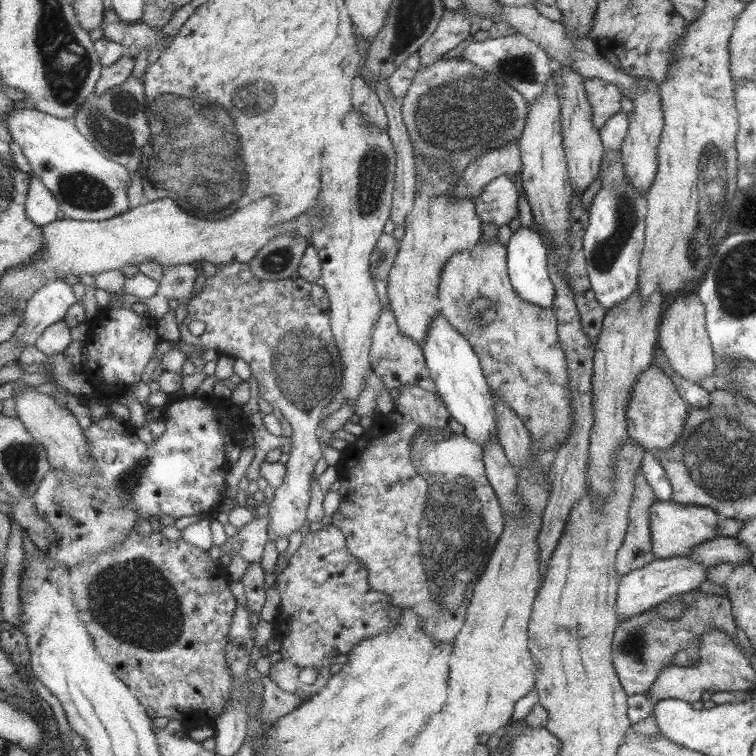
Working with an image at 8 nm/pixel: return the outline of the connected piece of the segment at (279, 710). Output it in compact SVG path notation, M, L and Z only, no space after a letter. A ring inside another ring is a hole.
M249 663L248 676L252 682L261 682L264 686L263 704L259 712L262 725L274 724L298 705L302 705L301 698L291 692L284 692L267 675L260 675L255 669L255 663Z

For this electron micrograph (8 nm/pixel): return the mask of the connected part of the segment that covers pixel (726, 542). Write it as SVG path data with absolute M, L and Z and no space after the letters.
M716 537L685 557L698 564L715 567L725 562L745 563L751 556L747 550L735 537Z

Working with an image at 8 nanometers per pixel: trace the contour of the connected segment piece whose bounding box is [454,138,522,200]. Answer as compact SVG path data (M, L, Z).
M519 138L497 149L489 150L488 153L484 153L474 160L462 172L459 184L456 181L454 196L459 199L470 197L475 200L483 188L495 178L506 174L520 173L522 161L518 143Z

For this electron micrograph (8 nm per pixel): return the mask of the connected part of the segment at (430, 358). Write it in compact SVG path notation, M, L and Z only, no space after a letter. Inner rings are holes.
M441 312L433 319L423 350L429 373L436 382L436 392L449 413L465 427L465 434L483 448L492 437L496 437L497 402L486 383L480 360L468 340L456 328L452 328L452 324Z

